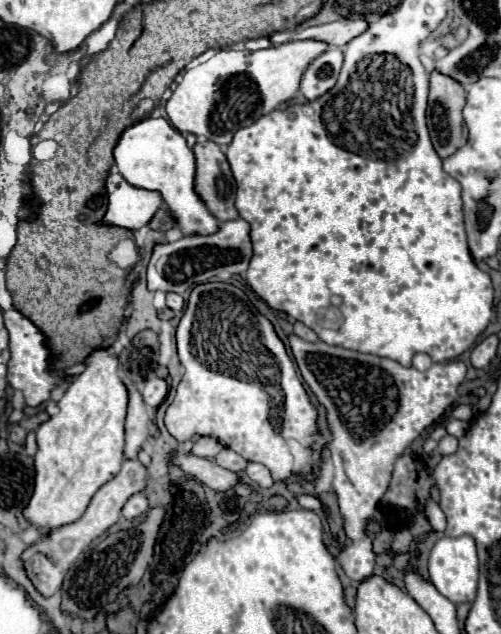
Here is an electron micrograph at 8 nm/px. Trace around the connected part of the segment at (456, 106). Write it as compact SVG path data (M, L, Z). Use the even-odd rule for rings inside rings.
M439 72L431 74L427 126L439 158L449 158L467 140L463 134L465 90L459 82Z

